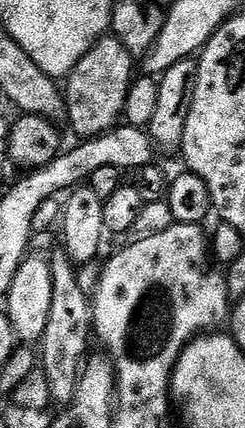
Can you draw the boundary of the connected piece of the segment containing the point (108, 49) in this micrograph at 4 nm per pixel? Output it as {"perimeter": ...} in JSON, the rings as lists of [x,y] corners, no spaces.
{"perimeter":[[[114,35],[100,37],[66,78],[65,114],[72,127],[80,133],[80,138],[98,137],[108,129],[116,128],[123,117],[123,104],[127,101],[127,90],[133,80],[131,57],[123,45],[126,44]]]}

